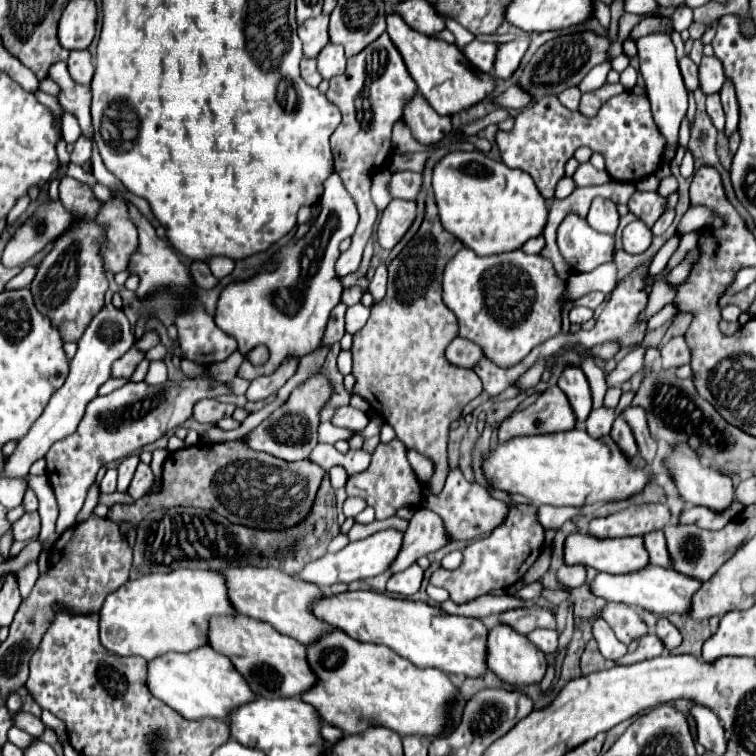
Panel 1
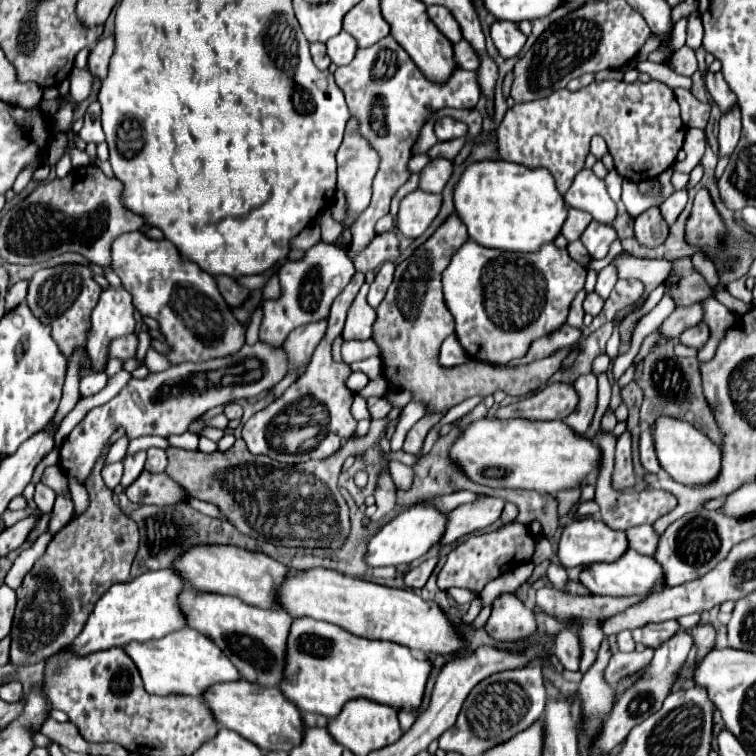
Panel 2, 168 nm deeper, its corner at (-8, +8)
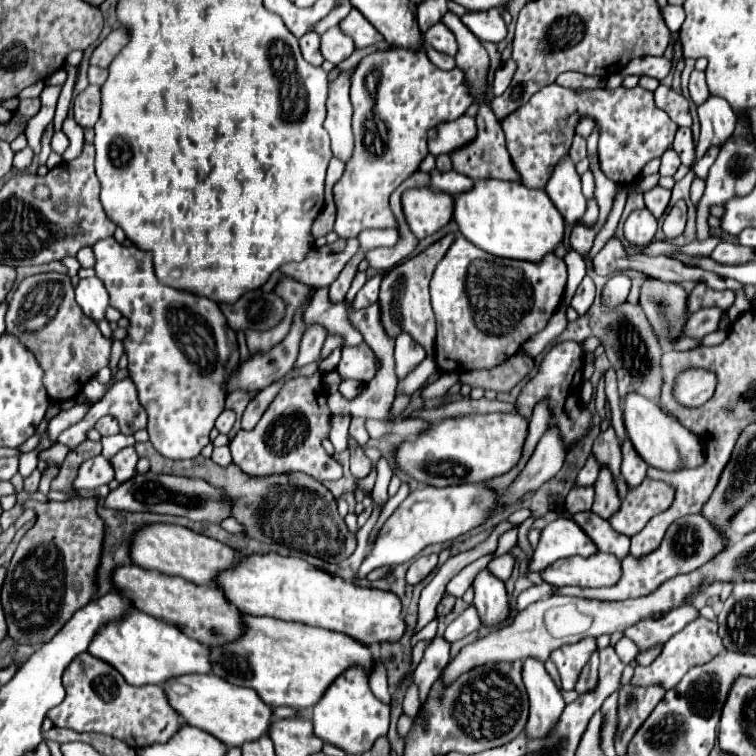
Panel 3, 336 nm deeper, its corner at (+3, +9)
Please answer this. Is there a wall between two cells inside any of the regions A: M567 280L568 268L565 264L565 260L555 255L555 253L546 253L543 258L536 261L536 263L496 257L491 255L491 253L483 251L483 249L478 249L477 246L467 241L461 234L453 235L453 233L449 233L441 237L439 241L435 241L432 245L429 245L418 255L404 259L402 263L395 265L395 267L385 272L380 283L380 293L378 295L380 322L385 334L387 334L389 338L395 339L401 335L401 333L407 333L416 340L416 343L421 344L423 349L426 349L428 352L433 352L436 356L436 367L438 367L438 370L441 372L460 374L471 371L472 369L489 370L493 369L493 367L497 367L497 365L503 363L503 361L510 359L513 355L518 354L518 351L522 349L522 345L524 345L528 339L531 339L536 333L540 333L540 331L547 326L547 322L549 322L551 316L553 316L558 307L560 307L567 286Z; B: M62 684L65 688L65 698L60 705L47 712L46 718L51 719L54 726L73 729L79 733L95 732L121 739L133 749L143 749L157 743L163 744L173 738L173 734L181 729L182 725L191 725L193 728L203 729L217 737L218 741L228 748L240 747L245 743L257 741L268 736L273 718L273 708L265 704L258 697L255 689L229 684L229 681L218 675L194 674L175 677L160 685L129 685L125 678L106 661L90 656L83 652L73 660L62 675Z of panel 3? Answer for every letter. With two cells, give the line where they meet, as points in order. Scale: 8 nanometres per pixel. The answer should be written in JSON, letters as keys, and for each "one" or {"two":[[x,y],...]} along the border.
{"A":{"two":[[456,235],[445,254],[434,266],[429,282],[429,302],[435,319],[433,351]]},"B":{"two":[[162,686],[170,706],[186,724]]}}

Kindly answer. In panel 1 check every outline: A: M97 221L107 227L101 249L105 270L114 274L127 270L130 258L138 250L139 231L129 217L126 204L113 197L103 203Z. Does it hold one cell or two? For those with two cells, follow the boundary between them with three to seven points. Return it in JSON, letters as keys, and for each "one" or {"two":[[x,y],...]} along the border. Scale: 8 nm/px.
{"A":"one"}

